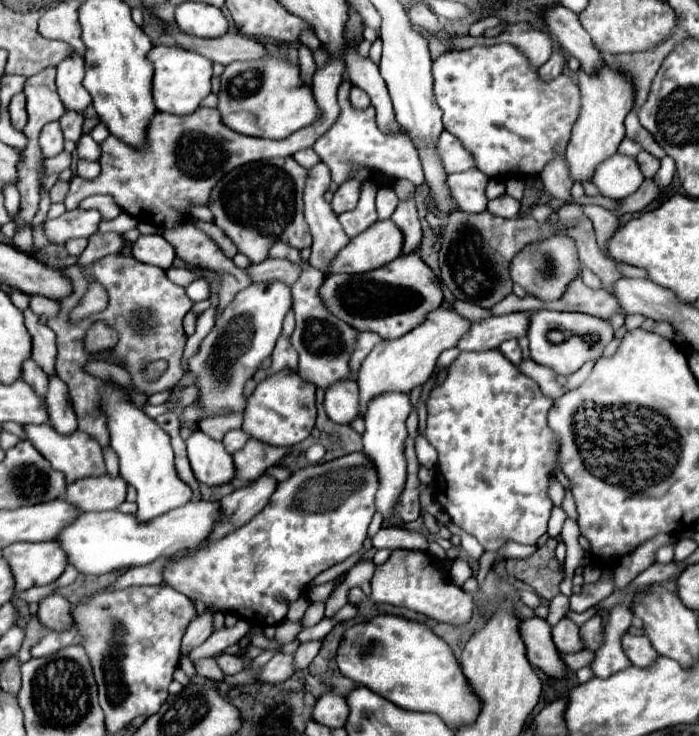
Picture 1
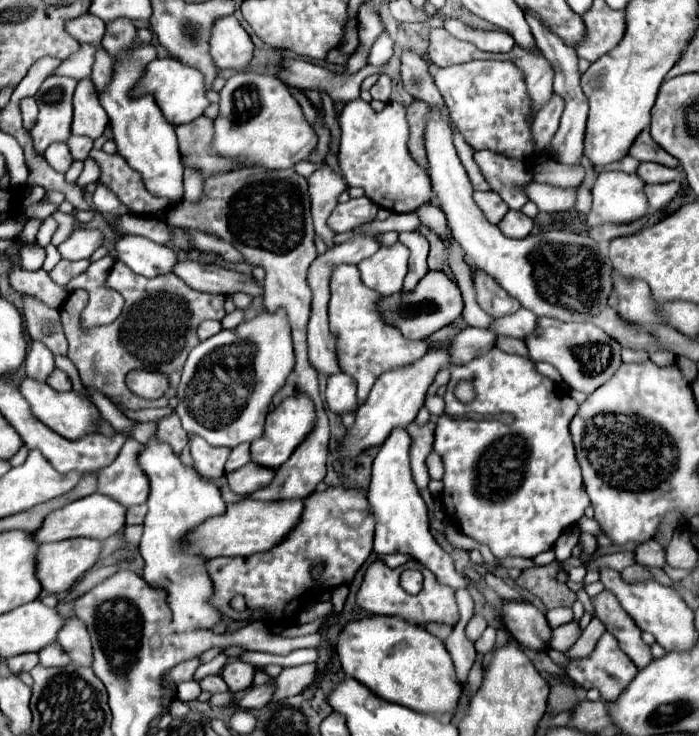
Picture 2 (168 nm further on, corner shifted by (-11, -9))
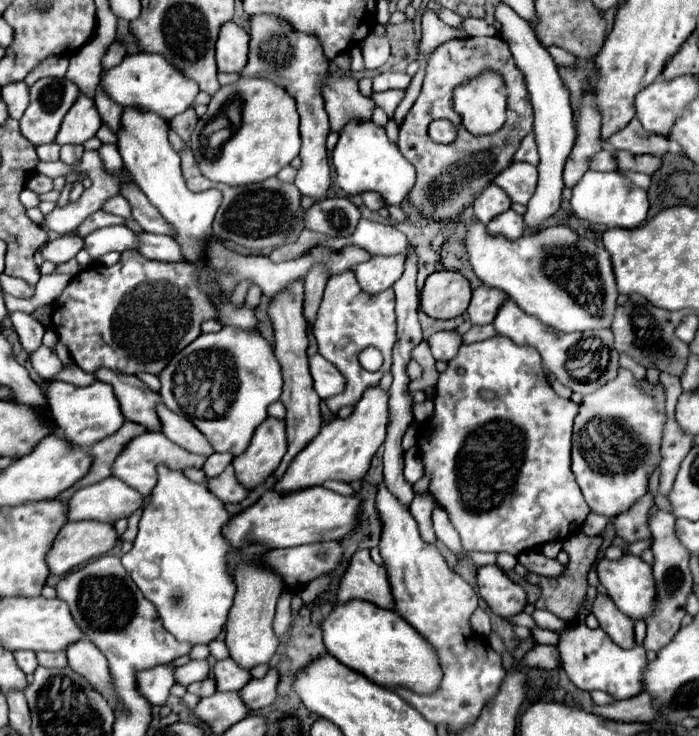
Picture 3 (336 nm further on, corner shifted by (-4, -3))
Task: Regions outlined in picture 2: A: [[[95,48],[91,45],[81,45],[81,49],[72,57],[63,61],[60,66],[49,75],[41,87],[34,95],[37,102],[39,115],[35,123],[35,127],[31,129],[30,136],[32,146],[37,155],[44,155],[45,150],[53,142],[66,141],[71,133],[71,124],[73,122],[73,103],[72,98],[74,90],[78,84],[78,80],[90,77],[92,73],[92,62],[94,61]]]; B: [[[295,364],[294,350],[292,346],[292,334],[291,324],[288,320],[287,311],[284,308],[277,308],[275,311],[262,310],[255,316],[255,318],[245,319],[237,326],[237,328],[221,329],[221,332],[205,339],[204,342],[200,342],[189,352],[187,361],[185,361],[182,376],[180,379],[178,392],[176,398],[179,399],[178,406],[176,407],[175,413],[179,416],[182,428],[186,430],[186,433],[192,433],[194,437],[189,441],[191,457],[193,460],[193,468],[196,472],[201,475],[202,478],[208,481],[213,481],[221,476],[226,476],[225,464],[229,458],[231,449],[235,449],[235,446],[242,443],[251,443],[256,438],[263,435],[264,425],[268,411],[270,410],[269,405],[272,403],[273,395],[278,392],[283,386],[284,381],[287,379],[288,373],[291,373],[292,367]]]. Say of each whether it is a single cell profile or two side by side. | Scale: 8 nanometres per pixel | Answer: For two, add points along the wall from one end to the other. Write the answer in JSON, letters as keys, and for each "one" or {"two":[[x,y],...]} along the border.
{"A":{"two":[[51,75],[65,75],[77,80]]},"B":{"two":[[194,435],[199,435],[213,445],[225,445],[230,449]]}}

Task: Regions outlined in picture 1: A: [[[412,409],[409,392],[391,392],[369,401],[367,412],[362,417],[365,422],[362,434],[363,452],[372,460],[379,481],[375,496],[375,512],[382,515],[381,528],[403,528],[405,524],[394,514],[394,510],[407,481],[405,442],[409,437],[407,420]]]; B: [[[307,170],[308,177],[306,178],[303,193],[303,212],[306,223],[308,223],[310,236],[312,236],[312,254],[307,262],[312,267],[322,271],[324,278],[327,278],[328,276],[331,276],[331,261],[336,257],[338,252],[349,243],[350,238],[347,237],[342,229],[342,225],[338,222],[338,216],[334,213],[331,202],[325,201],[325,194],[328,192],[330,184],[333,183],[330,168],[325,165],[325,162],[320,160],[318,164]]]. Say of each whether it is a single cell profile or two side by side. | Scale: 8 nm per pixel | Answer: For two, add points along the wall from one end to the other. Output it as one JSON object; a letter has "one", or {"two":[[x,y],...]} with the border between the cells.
{"A":"one","B":"one"}

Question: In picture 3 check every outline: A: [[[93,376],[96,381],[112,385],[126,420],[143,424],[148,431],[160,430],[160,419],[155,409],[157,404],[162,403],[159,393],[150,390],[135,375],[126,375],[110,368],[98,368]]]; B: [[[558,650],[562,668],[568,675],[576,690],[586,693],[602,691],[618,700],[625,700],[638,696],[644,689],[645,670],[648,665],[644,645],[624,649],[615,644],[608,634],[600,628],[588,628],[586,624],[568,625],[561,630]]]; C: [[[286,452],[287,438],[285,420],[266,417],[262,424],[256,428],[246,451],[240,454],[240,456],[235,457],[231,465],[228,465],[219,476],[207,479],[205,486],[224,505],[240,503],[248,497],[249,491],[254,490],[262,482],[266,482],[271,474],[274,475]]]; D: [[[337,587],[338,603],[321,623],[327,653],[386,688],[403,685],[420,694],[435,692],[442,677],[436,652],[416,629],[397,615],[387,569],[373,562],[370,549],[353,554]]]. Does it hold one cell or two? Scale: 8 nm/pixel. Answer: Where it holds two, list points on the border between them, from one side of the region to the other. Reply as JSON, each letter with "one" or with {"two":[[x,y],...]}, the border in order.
{"A":"one","B":"one","C":{"two":[[230,465],[233,467],[234,477],[248,491]]},"D":{"two":[[338,602],[358,598],[371,601],[380,607],[394,610]]}}

